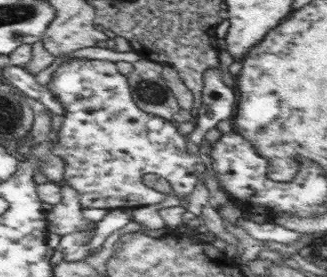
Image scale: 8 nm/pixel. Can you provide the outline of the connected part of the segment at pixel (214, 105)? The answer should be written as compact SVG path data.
M220 65L209 68L203 72L203 92L201 95L201 107L198 110L198 122L192 133L187 138L197 146L201 144L205 133L217 127L222 120L232 117L235 110L232 109L235 95L230 87L221 81Z

